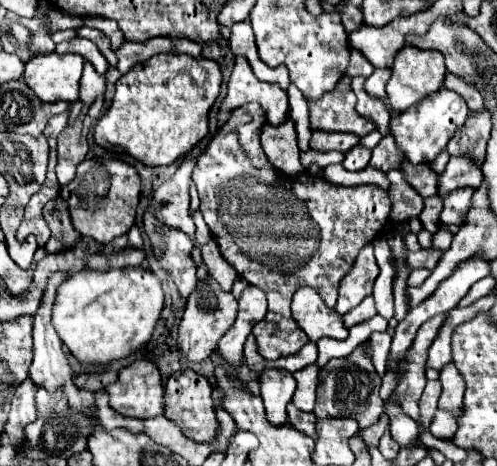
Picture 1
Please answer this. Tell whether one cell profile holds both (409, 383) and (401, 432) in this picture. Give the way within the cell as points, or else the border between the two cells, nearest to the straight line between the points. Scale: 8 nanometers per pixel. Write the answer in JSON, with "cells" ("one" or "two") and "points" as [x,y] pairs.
{"cells":"two","points":[[390,400],[391,402],[398,404],[398,407],[400,407],[400,409],[406,415],[409,415],[419,426]]}

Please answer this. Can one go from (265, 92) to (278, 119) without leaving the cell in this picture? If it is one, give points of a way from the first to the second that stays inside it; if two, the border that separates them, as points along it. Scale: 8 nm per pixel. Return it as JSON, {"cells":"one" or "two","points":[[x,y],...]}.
{"cells":"one","points":[[272,106]]}

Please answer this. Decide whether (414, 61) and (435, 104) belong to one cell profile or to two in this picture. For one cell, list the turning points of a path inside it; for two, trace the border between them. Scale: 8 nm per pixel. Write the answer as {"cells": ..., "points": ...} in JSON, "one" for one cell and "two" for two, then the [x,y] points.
{"cells":"two","points":[[394,113],[400,114],[409,110],[410,107],[421,103],[430,95],[435,95],[443,88]]}

